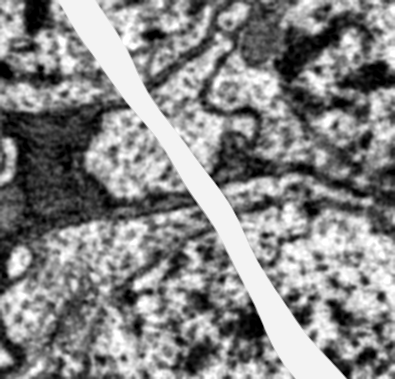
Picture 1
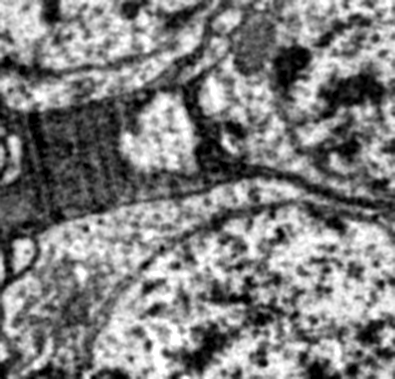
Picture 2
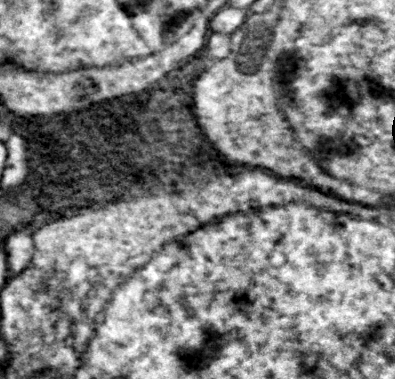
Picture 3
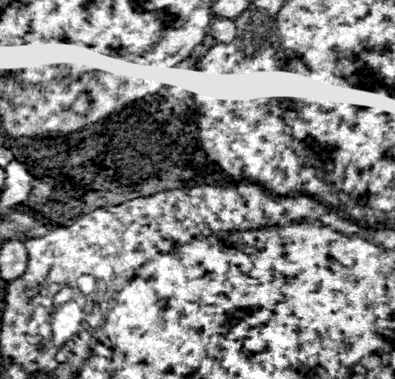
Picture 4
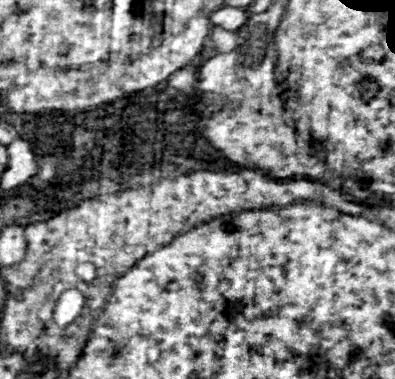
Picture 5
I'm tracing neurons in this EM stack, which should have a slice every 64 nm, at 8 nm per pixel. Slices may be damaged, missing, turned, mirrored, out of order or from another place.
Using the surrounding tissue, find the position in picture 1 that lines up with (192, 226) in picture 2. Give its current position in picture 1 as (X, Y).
(176, 238)

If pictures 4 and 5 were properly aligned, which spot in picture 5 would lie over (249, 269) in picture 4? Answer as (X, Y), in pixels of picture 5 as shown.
(251, 252)

